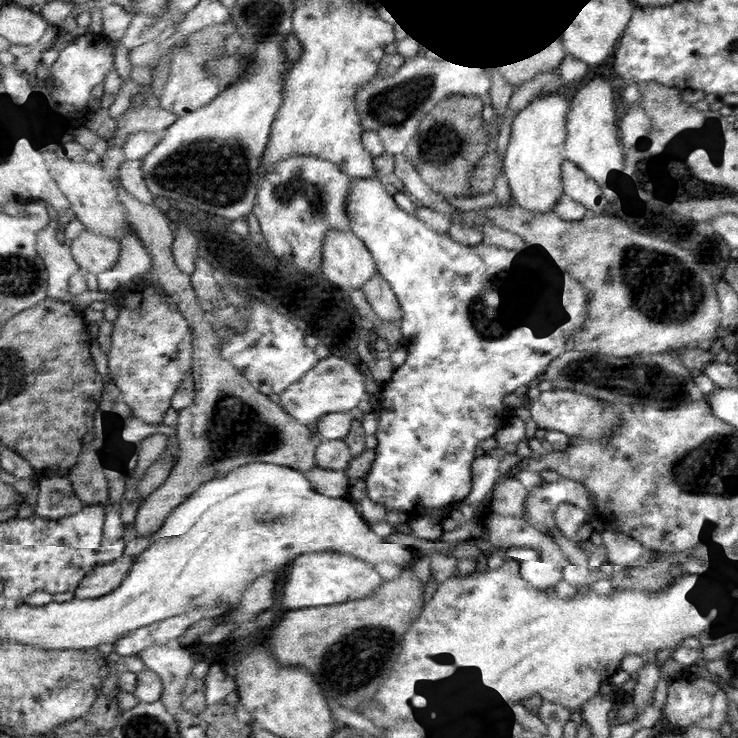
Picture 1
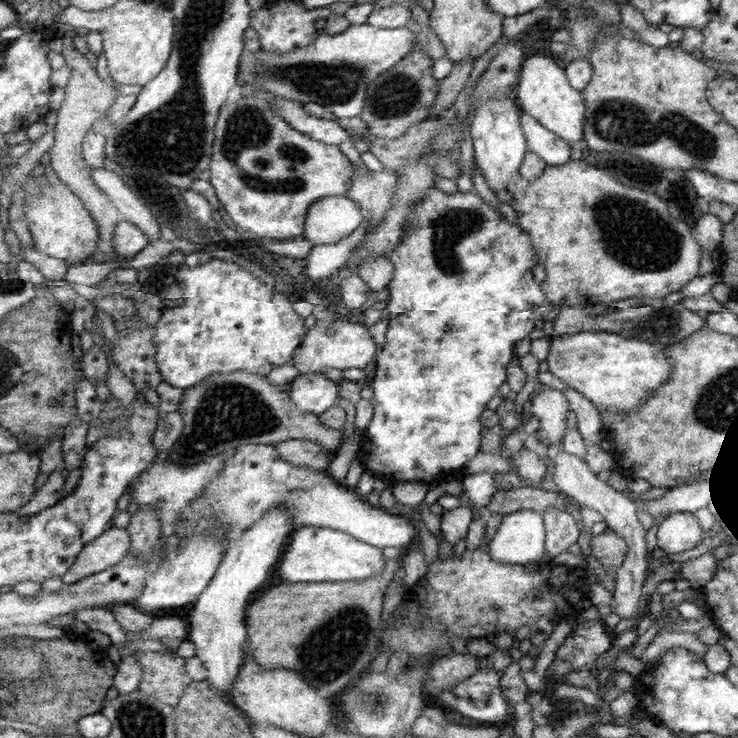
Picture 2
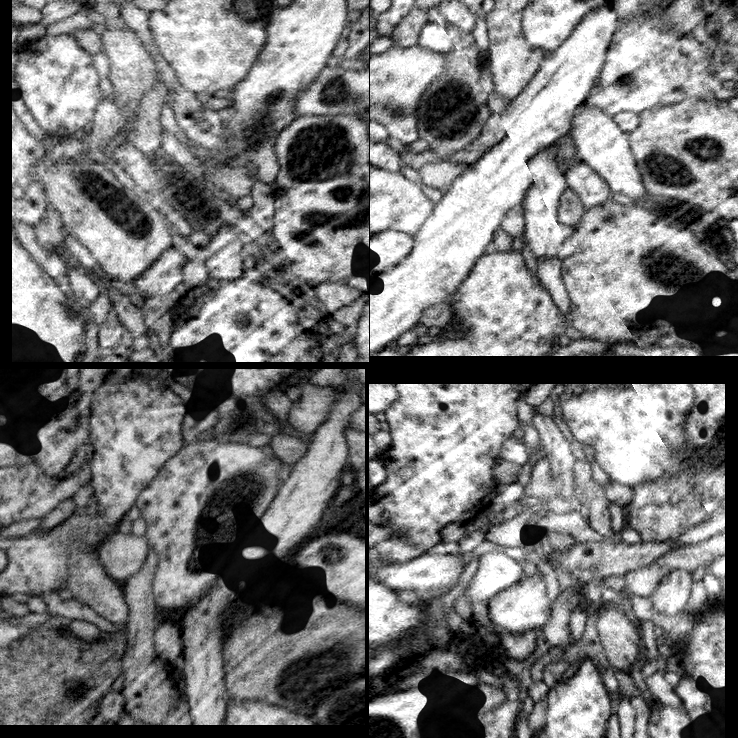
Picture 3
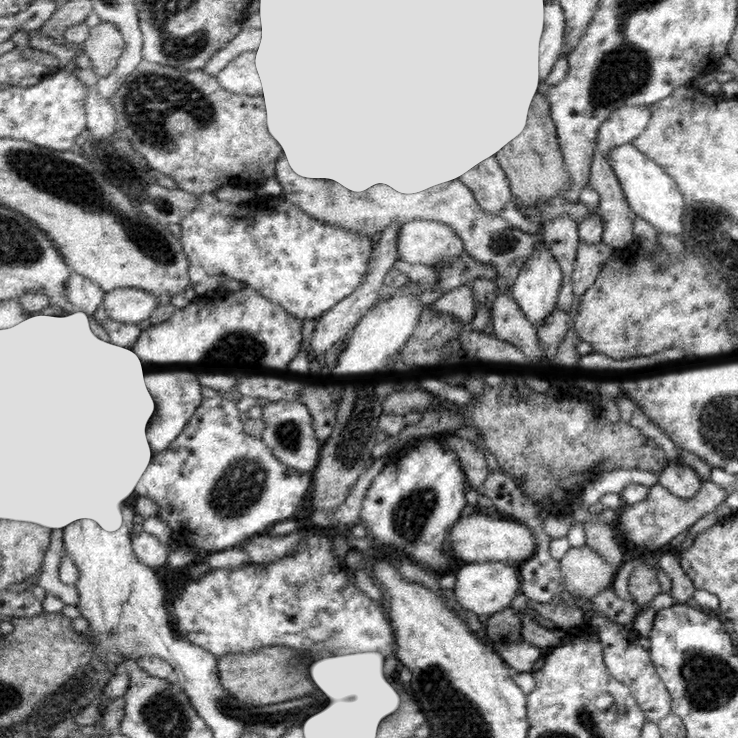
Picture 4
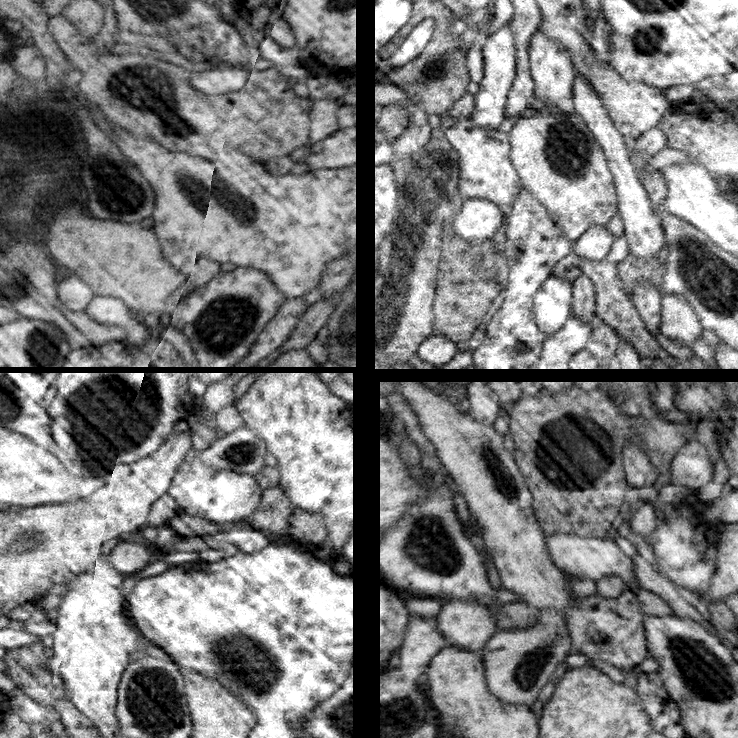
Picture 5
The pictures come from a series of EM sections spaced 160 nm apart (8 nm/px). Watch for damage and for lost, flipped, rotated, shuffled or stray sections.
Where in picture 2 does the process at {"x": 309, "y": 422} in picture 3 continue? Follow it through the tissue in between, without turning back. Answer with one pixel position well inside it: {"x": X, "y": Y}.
{"x": 314, "y": 393}

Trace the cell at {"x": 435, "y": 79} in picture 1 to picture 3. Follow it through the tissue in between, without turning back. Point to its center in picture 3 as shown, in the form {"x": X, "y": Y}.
{"x": 392, "y": 85}

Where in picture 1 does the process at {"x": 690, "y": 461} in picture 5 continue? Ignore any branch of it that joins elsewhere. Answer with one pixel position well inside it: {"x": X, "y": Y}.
{"x": 491, "y": 640}

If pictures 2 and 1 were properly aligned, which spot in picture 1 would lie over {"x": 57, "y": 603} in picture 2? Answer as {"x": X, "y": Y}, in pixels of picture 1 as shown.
{"x": 71, "y": 625}

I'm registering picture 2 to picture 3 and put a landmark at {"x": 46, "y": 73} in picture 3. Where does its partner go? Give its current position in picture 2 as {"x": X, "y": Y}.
{"x": 2, "y": 88}

